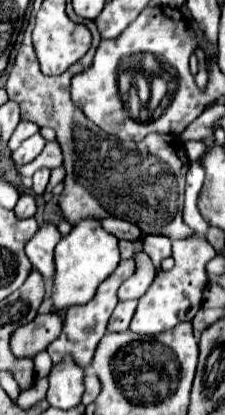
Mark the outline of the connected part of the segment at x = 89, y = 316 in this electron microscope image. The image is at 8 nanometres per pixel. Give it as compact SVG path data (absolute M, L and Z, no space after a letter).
M129 259L129 261L121 261L119 267L115 269L115 273L111 277L107 277L107 281L103 281L99 287L97 287L97 293L95 293L95 299L91 299L91 303L85 303L85 305L75 305L67 311L67 317L65 317L65 323L63 323L63 331L61 335L49 345L47 353L51 355L53 359L53 367L55 363L61 363L63 361L63 355L71 355L75 359L75 363L79 363L79 367L87 367L93 359L93 353L99 345L99 341L103 339L103 335L107 333L107 321L117 305L117 289L119 285L131 277L135 271L135 259Z

